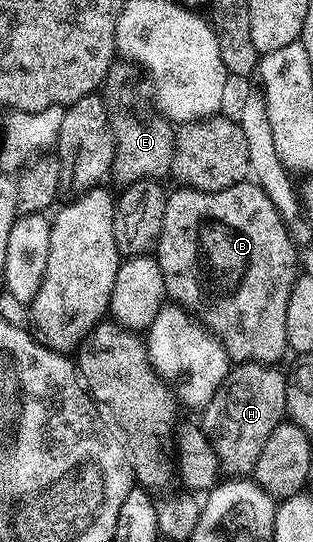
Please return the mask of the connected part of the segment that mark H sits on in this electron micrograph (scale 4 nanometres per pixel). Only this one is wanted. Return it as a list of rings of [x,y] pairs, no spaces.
[[[243,362],[234,365],[223,384],[211,396],[211,400],[200,411],[199,425],[207,440],[215,448],[222,469],[231,476],[252,475],[267,436],[286,417],[287,388],[286,371],[277,370],[276,365],[263,362]]]

